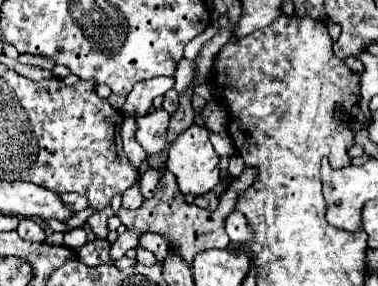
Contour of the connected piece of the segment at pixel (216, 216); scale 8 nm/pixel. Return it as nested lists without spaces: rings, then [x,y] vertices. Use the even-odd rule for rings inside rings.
[[[247,169],[243,171],[235,181],[233,181],[233,191],[225,193],[223,195],[223,201],[219,205],[217,211],[205,211],[197,205],[187,205],[185,203],[185,197],[183,193],[179,193],[179,187],[177,187],[177,181],[173,177],[173,173],[165,171],[161,181],[159,181],[159,187],[157,187],[157,193],[153,199],[145,201],[139,209],[135,209],[133,213],[129,213],[127,209],[121,209],[119,211],[119,219],[121,223],[127,227],[127,231],[123,235],[117,237],[117,241],[111,245],[111,259],[119,259],[125,255],[127,249],[131,247],[137,247],[139,245],[139,239],[143,233],[159,233],[161,237],[165,237],[165,241],[169,243],[169,247],[181,257],[185,259],[189,265],[193,263],[193,259],[203,253],[203,251],[209,251],[209,249],[225,249],[229,245],[229,237],[223,229],[223,221],[225,221],[225,215],[231,213],[235,209],[235,201],[237,201],[237,195],[239,191],[247,189],[247,185],[251,185],[255,179],[255,171],[253,169]]]

